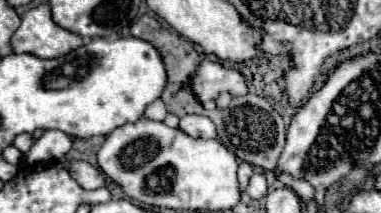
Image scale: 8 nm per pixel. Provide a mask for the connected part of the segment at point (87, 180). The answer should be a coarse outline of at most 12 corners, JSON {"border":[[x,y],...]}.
{"border":[[70,160],[70,172],[86,190],[104,186],[88,162]]}

